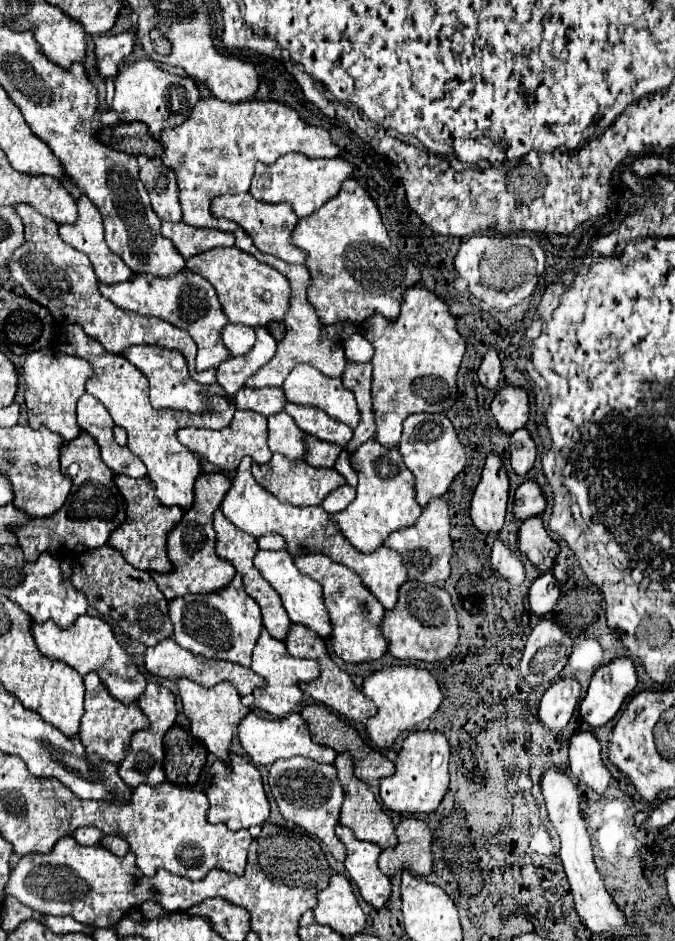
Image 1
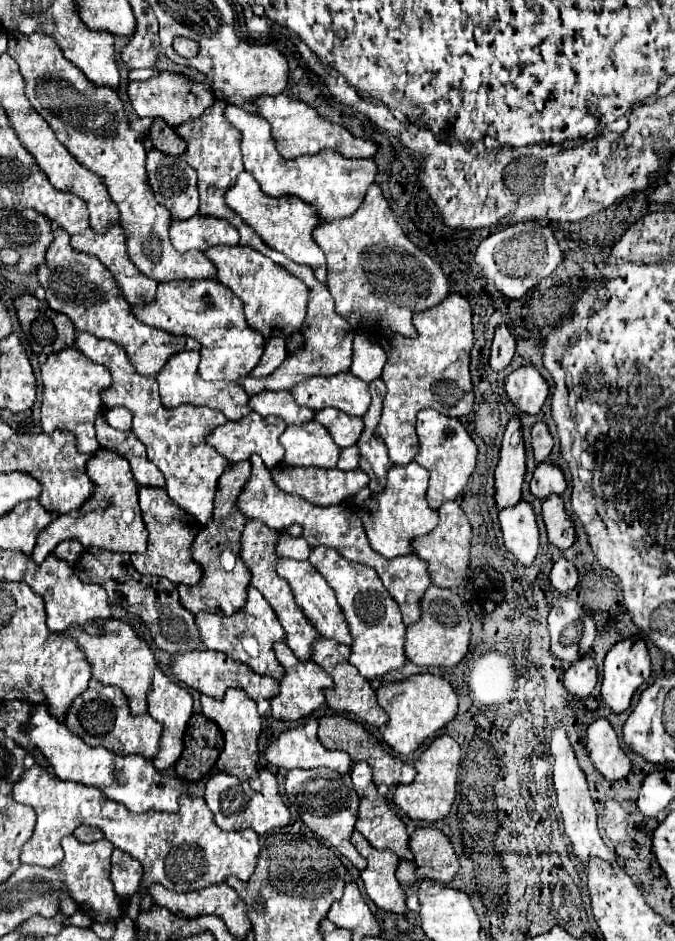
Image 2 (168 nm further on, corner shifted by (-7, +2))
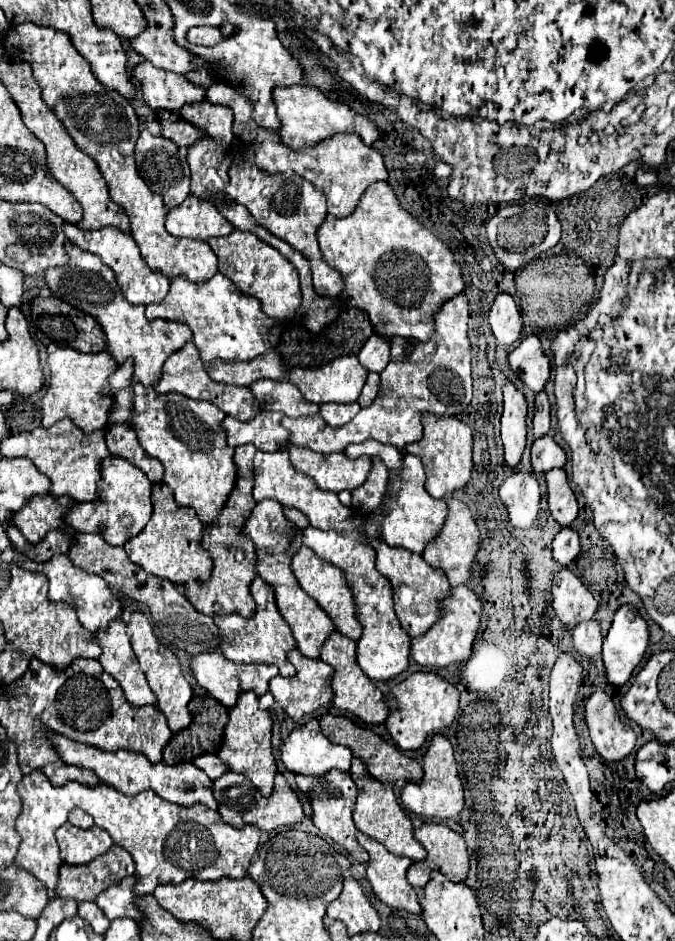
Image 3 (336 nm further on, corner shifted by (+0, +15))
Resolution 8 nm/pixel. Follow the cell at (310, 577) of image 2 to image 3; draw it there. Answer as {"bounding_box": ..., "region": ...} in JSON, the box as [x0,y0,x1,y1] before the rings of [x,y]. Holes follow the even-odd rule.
{"bounding_box":[291,547,361,641],"region":[[[301,547],[301,549],[293,555],[293,559],[291,559],[291,571],[293,571],[293,575],[297,577],[301,589],[303,589],[311,599],[315,599],[315,601],[321,605],[321,609],[325,609],[325,613],[331,617],[335,629],[337,629],[339,633],[347,635],[349,639],[355,639],[355,641],[357,641],[357,637],[361,635],[361,625],[359,625],[359,621],[357,621],[357,617],[355,617],[355,603],[353,603],[351,591],[349,591],[349,587],[347,587],[347,583],[345,583],[343,573],[341,573],[337,567],[333,567],[333,565],[321,561],[309,547]]]}

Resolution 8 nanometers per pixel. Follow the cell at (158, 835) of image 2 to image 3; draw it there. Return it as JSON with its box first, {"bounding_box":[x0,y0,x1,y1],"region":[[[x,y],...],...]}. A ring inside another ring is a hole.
{"bounding_box":[15,769,261,899],"region":[[[39,769],[23,775],[17,791],[23,801],[23,811],[17,819],[21,845],[15,863],[45,883],[49,889],[49,899],[55,897],[61,867],[55,831],[67,821],[69,811],[77,807],[87,811],[95,819],[97,827],[107,829],[111,839],[131,853],[137,869],[133,887],[137,895],[153,893],[159,883],[181,883],[189,877],[201,881],[213,881],[227,875],[235,879],[245,877],[249,863],[257,855],[261,839],[261,831],[255,825],[235,829],[221,821],[217,811],[201,803],[173,805],[157,797],[153,791],[125,797],[105,783],[91,787],[79,781],[69,781],[61,787],[55,787]]]}

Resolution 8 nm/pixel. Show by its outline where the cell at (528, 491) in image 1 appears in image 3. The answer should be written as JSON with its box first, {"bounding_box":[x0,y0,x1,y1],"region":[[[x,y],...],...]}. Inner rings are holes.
{"bounding_box":[531,435,567,475],"region":[[[549,435],[533,441],[533,445],[531,445],[533,473],[543,475],[551,469],[561,469],[565,465],[565,461],[567,461],[565,451]]]}

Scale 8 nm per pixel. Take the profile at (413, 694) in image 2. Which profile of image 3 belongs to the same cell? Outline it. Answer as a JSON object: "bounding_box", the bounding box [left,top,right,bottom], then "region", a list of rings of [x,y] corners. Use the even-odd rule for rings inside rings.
{"bounding_box":[383,671,459,749],"region":[[[415,671],[383,697],[389,705],[385,727],[401,749],[419,749],[427,737],[449,727],[459,709],[459,691],[435,671]]]}

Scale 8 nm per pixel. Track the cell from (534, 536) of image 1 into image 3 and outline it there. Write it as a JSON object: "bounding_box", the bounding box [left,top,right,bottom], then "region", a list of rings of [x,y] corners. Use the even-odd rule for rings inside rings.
{"bounding_box":[545,469,579,527],"region":[[[553,469],[553,471],[545,473],[545,481],[547,481],[549,511],[551,511],[553,519],[561,527],[569,527],[573,523],[573,519],[577,517],[579,507],[577,507],[573,491],[569,487],[565,469]]]}

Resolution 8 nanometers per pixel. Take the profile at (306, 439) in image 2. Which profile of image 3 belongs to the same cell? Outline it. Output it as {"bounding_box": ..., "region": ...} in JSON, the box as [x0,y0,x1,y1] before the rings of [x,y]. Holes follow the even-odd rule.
{"bounding_box":[281,293,471,455],"region":[[[465,293],[447,299],[433,319],[435,333],[427,343],[413,341],[413,345],[409,345],[409,339],[405,337],[391,339],[391,361],[381,371],[379,397],[373,405],[361,409],[349,425],[333,429],[331,425],[325,425],[319,413],[283,417],[281,425],[289,431],[289,447],[307,447],[315,453],[329,455],[343,451],[349,443],[375,439],[403,451],[405,445],[421,439],[423,411],[433,411],[437,415],[459,415],[465,411],[471,401],[471,345],[467,339],[469,303]]]}

